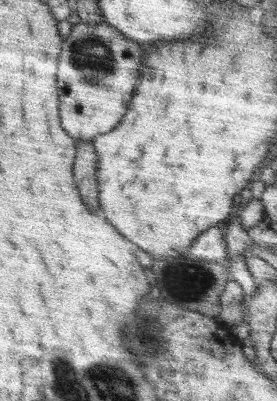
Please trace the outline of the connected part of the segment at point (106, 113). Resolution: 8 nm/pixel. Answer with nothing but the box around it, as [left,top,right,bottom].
[57,22,150,141]

